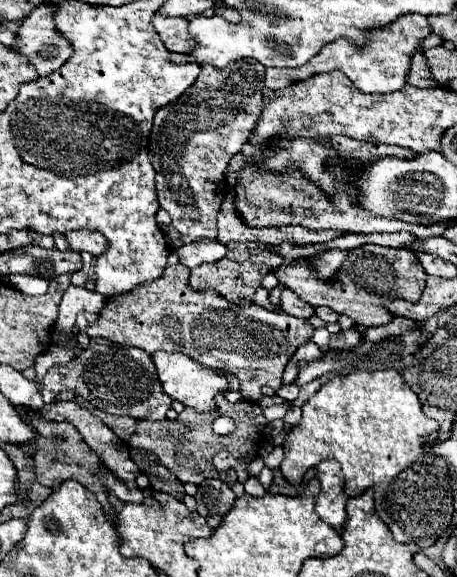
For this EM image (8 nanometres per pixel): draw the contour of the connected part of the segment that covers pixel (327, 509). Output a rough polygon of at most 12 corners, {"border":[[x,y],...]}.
{"border":[[322,461],[316,513],[332,527],[346,521],[344,475],[338,461]]}

